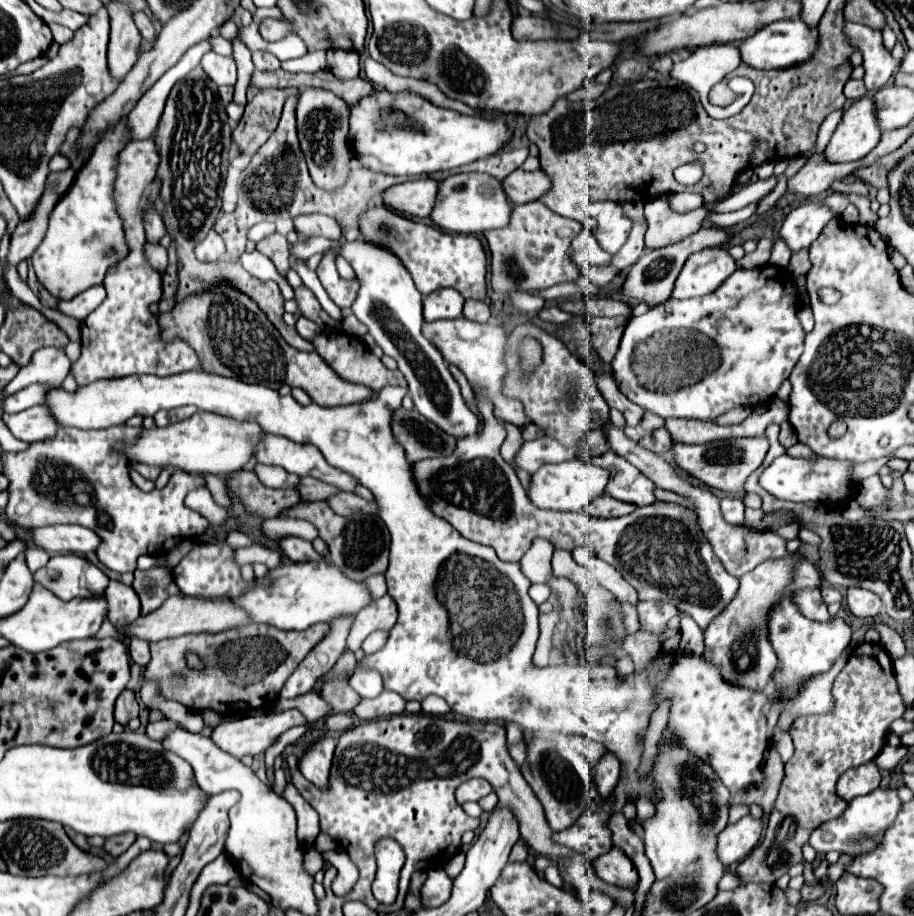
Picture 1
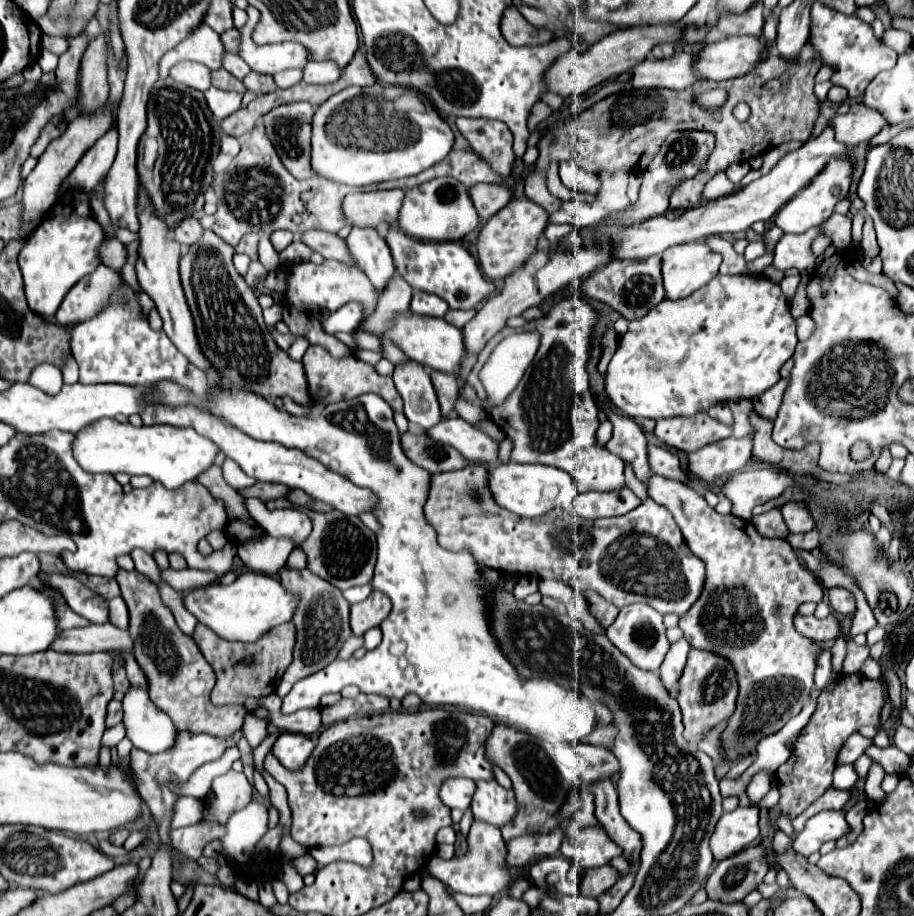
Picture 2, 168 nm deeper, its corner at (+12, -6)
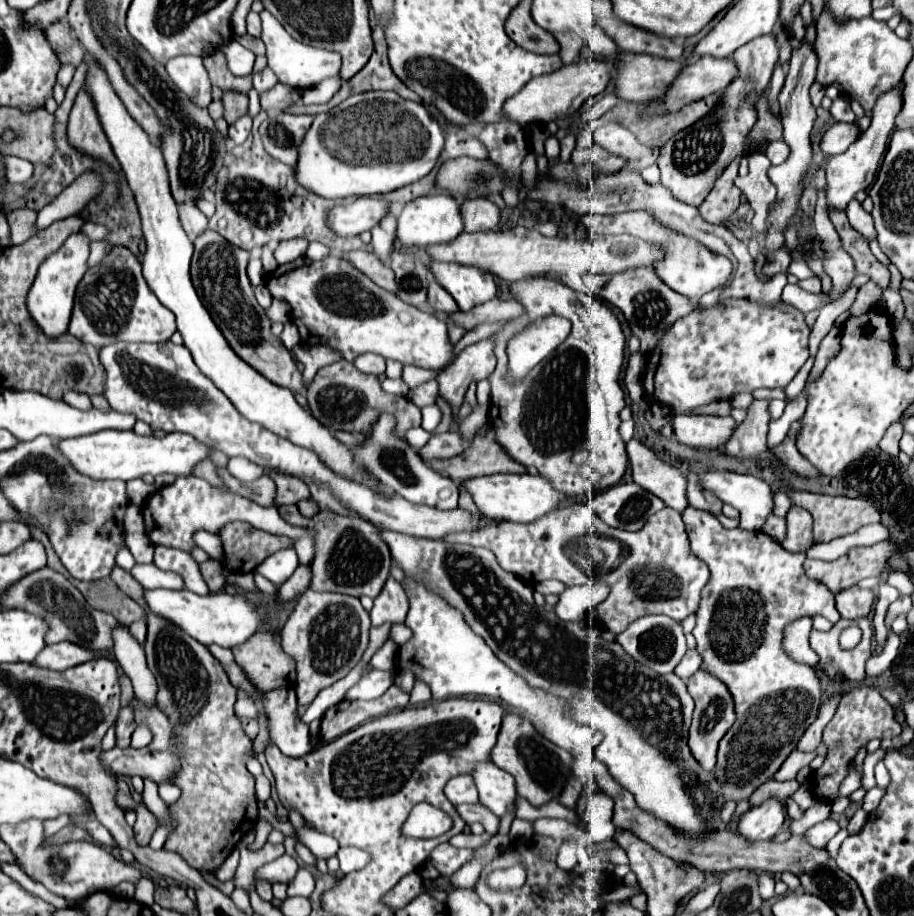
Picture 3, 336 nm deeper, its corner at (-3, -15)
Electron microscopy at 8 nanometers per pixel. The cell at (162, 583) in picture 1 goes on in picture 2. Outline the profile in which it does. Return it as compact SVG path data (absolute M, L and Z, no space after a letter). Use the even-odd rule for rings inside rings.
M118 570L116 580L122 588L122 598L130 610L130 634L134 638L134 656L148 678L148 694L152 702L172 718L178 730L206 732L216 736L228 736L240 730L248 710L244 706L218 708L210 702L210 692L216 684L214 670L204 660L200 650L194 646L194 640L178 628L172 612L162 604L158 588L136 570Z

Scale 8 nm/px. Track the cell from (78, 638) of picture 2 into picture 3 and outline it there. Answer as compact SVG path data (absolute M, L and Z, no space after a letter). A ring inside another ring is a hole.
M55 643L55 645L47 645L41 653L39 659L35 659L35 667L43 667L43 669L51 669L51 671L63 671L75 665L85 663L87 659L93 659L95 653L89 649L83 649L75 643Z

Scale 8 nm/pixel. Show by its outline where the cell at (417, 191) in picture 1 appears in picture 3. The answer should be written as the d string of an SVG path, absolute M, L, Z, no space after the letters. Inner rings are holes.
M359 197L351 203L343 203L327 211L327 225L343 237L359 235L363 231L371 231L385 213L389 211L389 203L377 197Z

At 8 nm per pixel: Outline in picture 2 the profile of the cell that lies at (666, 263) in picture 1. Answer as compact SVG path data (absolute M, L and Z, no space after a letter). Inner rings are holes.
M652 256L648 260L614 260L604 268L596 270L582 282L582 292L588 298L600 300L614 310L618 310L624 318L636 320L642 318L652 306L656 306L664 298L662 274L660 274L660 258Z

